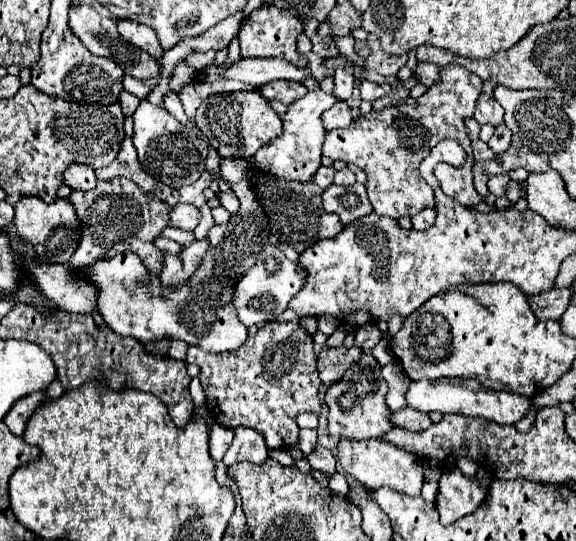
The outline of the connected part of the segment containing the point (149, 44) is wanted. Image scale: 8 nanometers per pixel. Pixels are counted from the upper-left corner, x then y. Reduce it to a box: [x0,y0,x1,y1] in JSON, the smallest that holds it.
[117,20,163,56]

